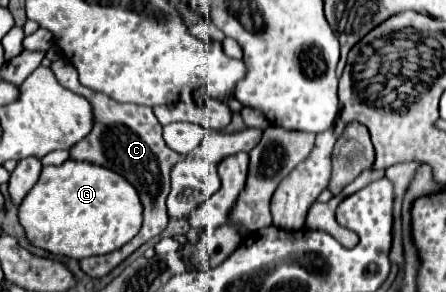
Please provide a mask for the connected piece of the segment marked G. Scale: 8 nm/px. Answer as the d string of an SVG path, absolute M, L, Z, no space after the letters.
M65 160L59 166L45 166L41 172L41 178L31 188L31 192L23 198L19 206L19 220L27 232L27 238L53 254L69 256L69 258L85 258L85 256L97 256L97 254L109 254L123 244L127 244L141 228L141 202L137 196L137 190L119 174L113 170L107 170L97 164L89 162L75 162Z

